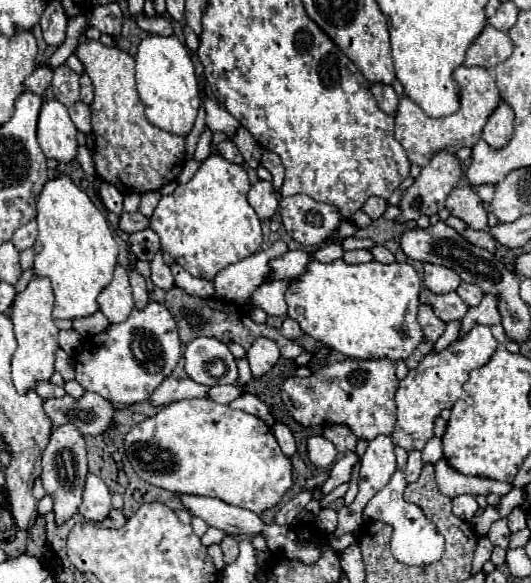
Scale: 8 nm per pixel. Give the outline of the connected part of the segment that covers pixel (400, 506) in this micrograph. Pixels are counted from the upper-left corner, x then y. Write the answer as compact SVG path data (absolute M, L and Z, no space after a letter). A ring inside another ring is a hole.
M396 470L392 480L388 482L386 488L382 488L364 508L364 520L382 520L394 528L392 532L392 554L396 560L410 564L410 566L424 566L440 560L444 552L444 538L436 532L434 524L426 520L424 512L416 504L408 504L402 498L402 492L406 488L406 478L404 472Z

